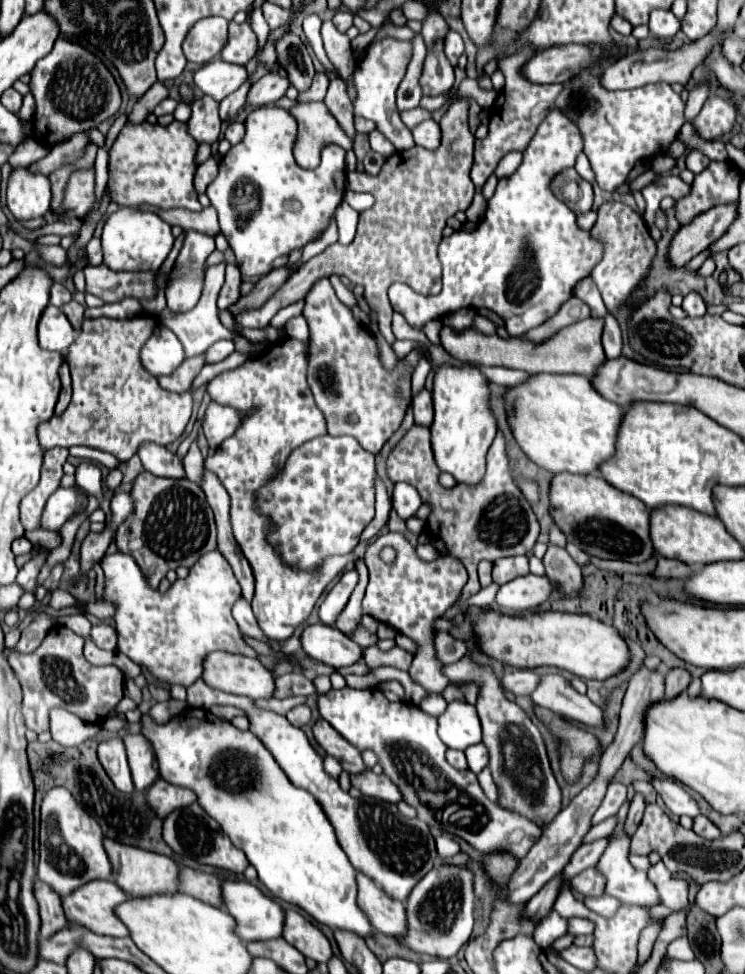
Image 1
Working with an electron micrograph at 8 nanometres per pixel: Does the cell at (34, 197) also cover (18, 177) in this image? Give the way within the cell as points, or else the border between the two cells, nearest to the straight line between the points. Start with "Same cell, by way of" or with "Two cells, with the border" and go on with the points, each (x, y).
Same cell, by way of (27, 183)

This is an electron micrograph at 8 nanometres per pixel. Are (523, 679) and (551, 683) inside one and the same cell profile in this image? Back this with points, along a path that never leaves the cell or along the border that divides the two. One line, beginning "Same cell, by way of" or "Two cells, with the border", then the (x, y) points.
Two cells, with the border (530, 695), (538, 687), (538, 684), (541, 681), (541, 674)

